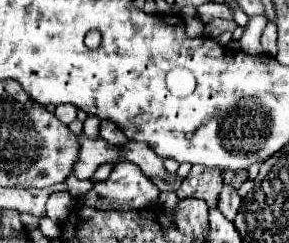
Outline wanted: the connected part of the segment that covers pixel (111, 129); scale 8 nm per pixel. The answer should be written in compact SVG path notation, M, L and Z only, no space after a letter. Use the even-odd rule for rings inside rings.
M102 121L102 125L100 125L100 137L106 139L108 143L112 143L112 145L124 145L128 141L126 135L122 133L122 129L114 127L110 121Z

